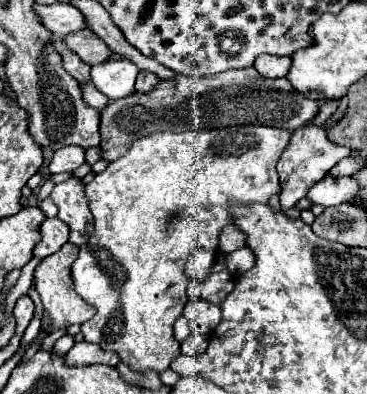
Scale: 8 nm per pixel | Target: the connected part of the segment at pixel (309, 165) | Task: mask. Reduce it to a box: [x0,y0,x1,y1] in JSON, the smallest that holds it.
[278,124,351,210]

